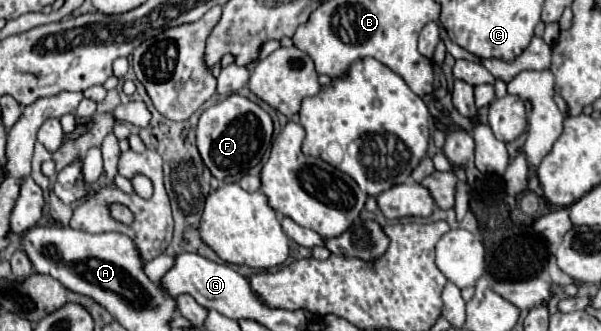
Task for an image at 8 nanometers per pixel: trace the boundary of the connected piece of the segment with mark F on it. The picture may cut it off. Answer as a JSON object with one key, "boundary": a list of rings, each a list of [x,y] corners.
{"boundary":[[[230,94],[202,112],[196,128],[196,142],[204,164],[218,180],[224,180],[230,174],[246,174],[264,158],[266,150],[270,148],[272,118],[256,102],[240,94]]]}

